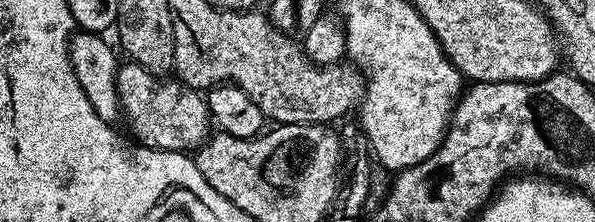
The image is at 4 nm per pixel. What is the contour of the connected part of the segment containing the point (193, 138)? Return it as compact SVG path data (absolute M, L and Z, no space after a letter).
M125 62L117 69L117 93L124 123L129 123L138 145L156 148L158 152L188 153L200 149L210 135L211 117L206 97L200 91L186 88L176 78L161 79L143 66Z

